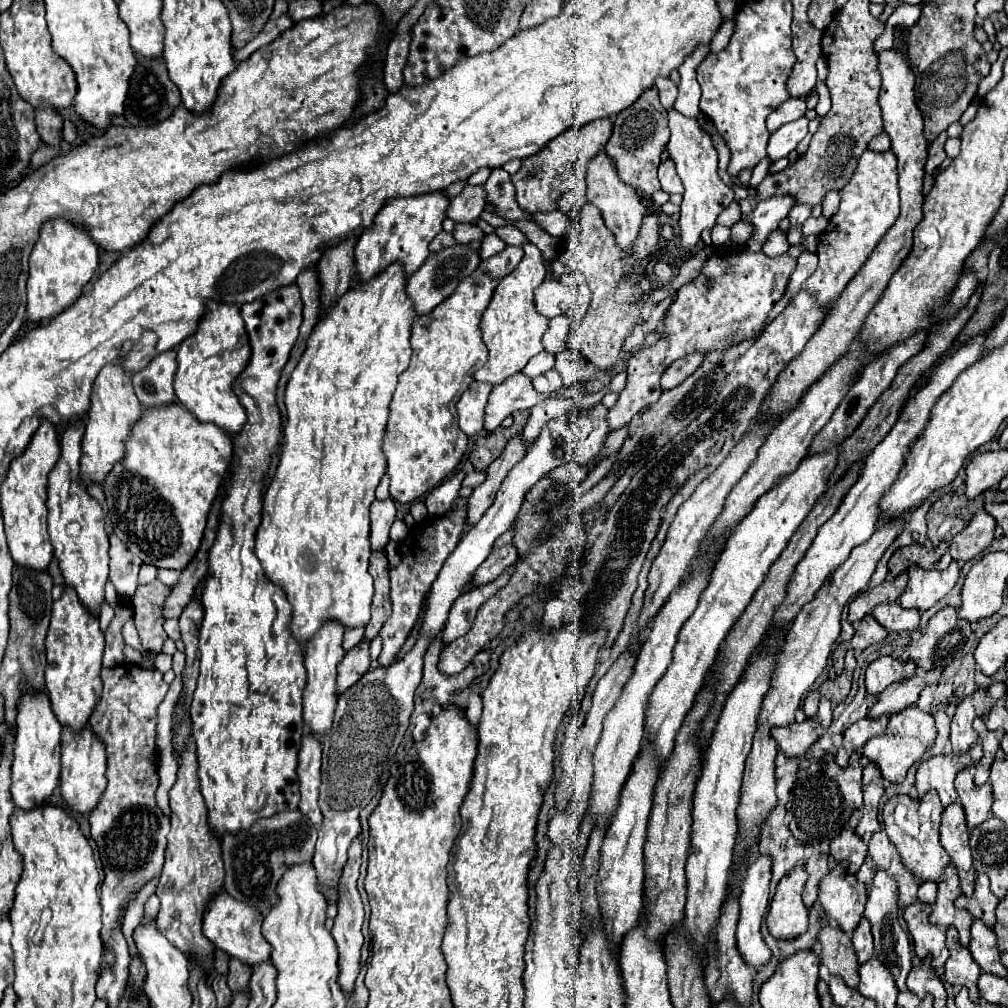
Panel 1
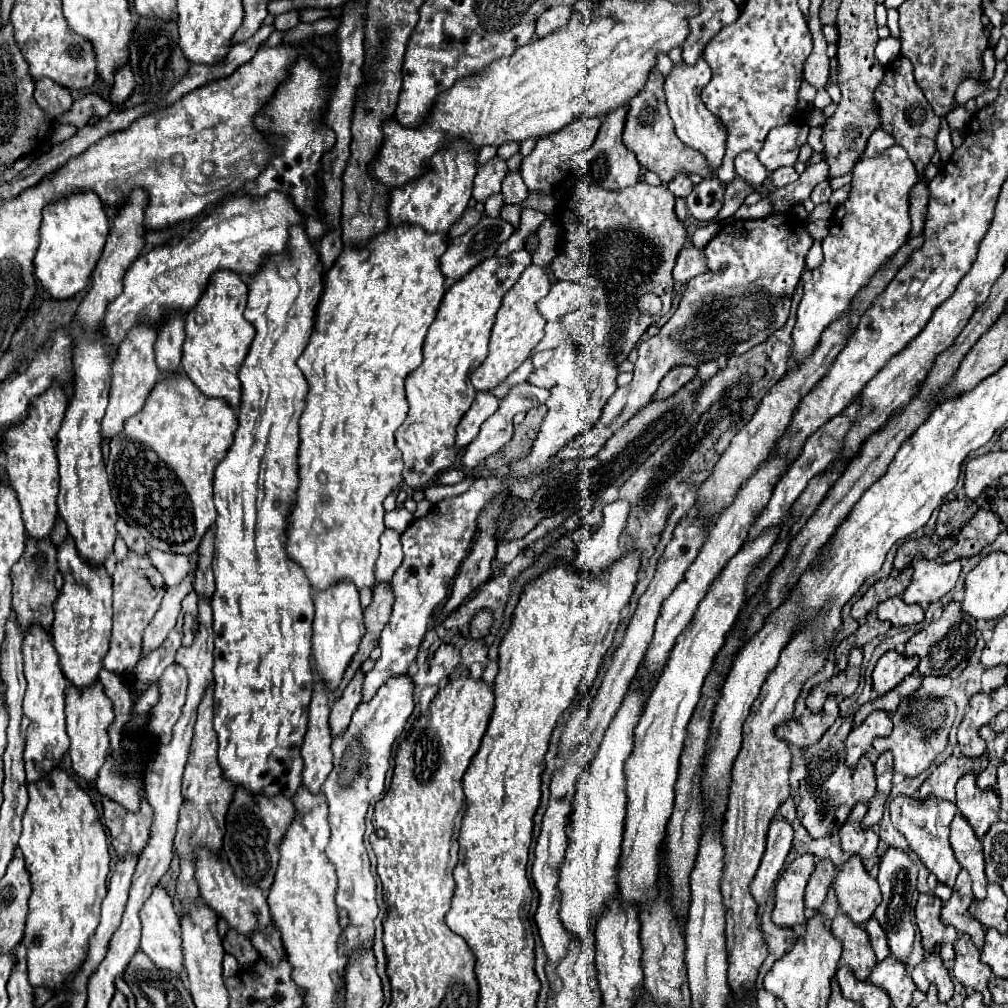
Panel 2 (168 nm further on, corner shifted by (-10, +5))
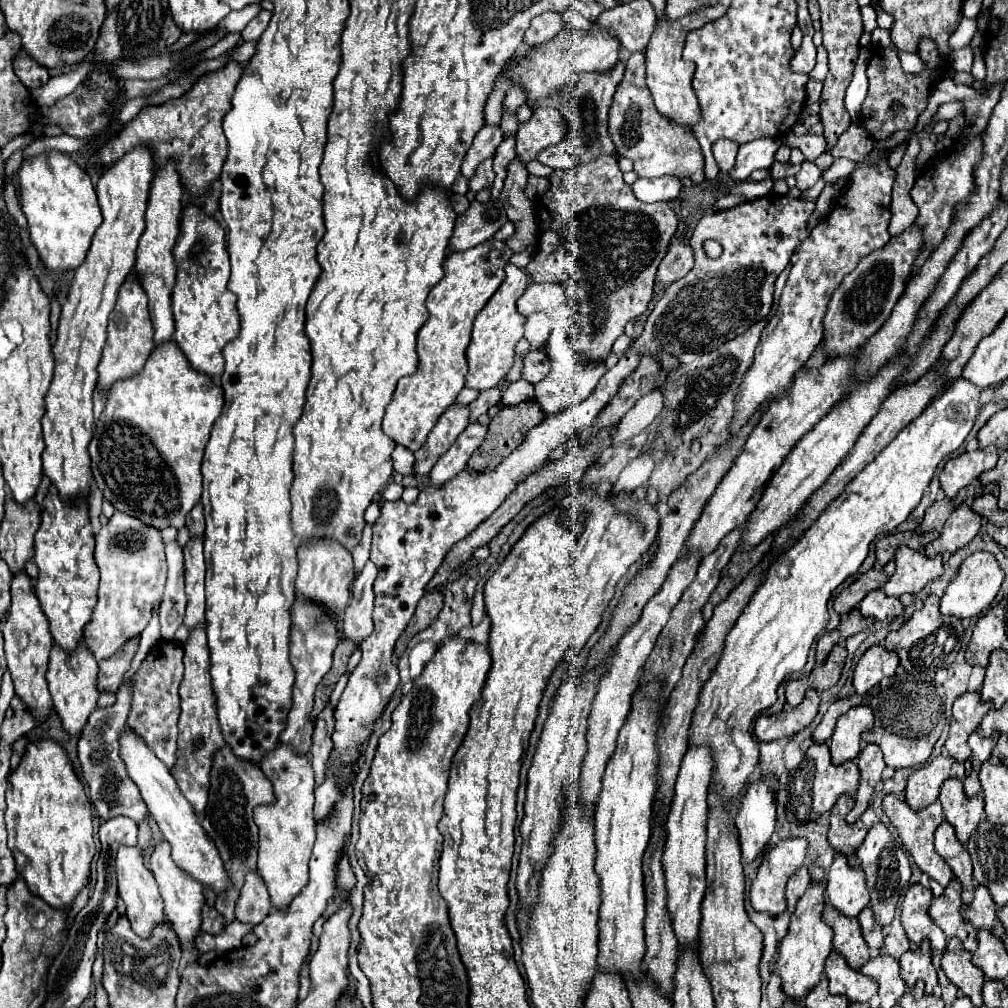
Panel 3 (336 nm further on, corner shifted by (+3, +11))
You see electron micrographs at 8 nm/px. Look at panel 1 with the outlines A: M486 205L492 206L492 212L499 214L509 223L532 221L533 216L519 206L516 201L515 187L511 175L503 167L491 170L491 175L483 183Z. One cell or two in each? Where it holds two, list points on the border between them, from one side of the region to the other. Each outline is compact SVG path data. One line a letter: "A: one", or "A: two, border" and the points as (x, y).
A: one

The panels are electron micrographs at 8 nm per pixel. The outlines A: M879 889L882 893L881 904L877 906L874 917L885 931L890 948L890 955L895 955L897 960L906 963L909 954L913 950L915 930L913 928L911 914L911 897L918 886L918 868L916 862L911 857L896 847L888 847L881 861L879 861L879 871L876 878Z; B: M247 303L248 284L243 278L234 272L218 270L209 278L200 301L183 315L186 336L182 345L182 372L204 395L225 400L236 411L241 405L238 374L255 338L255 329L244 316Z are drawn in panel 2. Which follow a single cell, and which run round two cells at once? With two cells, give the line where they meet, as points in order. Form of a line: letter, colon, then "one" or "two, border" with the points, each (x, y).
A: one
B: one

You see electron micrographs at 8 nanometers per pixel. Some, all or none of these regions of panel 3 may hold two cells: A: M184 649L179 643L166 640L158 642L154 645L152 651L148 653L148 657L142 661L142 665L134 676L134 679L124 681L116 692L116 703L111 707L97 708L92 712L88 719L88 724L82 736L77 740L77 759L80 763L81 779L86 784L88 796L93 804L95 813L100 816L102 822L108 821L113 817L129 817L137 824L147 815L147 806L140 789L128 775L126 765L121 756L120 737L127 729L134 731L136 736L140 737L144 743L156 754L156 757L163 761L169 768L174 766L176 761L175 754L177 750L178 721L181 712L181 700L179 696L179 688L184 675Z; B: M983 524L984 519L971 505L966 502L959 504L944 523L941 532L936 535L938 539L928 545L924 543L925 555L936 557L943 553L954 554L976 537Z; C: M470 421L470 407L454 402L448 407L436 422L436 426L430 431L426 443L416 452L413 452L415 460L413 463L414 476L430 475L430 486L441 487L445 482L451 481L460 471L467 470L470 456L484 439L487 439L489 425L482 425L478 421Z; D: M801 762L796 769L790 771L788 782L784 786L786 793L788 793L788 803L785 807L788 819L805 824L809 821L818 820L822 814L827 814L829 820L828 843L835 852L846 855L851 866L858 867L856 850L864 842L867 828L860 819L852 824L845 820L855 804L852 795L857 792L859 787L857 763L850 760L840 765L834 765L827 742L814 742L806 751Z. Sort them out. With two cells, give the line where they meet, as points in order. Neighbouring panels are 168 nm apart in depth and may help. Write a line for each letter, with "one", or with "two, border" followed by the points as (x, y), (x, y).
A: two, border (134, 679), (132, 682), (131, 702), (126, 719), (126, 724), (129, 728)
B: one
C: two, border (468, 423), (437, 459), (431, 467), (429, 474)
D: two, border (851, 796), (845, 793), (842, 794), (835, 801), (828, 814)

